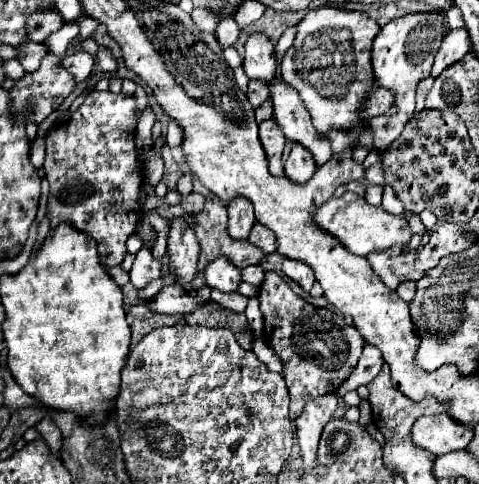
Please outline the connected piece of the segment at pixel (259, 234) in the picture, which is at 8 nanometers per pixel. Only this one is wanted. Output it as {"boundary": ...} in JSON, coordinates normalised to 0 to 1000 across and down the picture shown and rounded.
{"boundary":[[[541,461],[528,465],[524,473],[524,486],[520,486],[520,502],[541,510],[553,527],[566,527],[578,510],[578,498],[574,498],[574,486],[557,473],[557,469],[545,469]]]}

